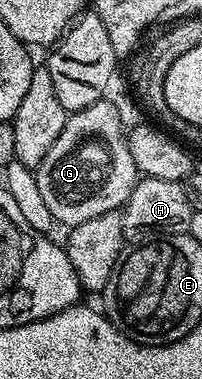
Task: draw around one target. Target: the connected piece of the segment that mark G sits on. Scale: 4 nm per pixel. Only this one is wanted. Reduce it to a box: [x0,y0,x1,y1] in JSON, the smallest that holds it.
[34,101,137,228]

